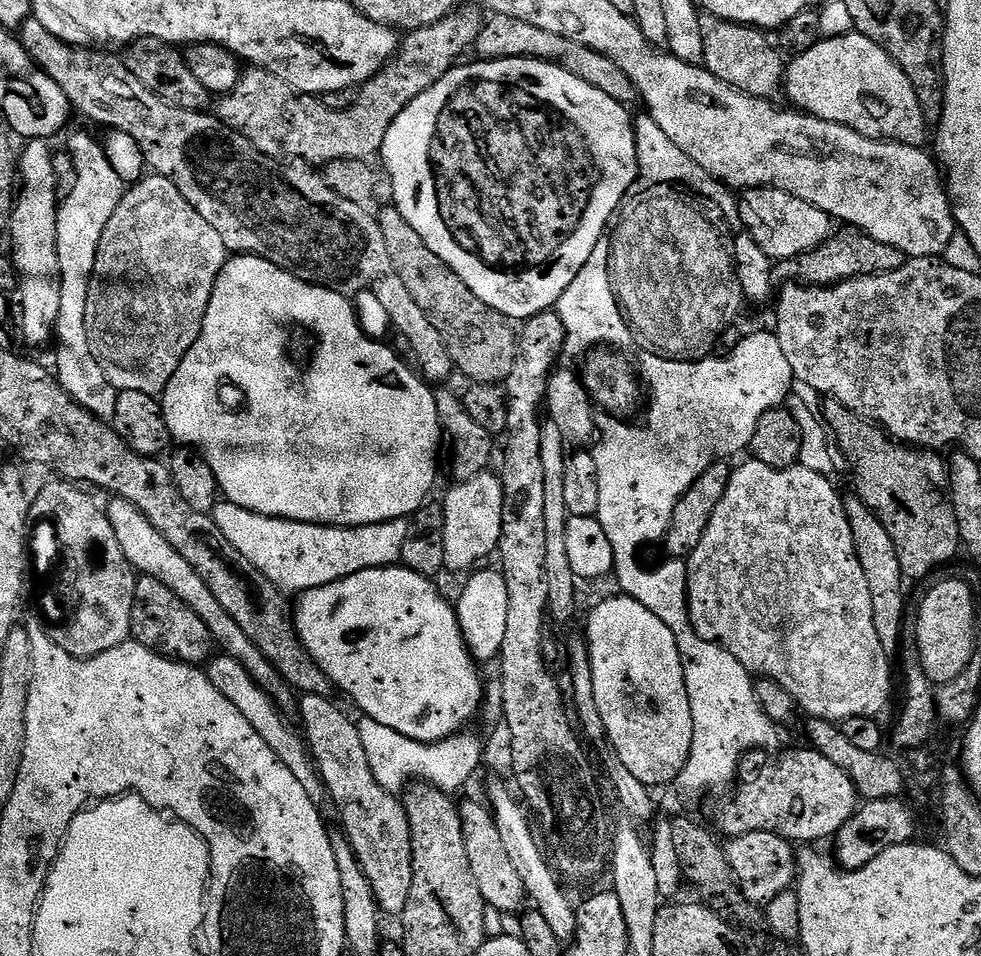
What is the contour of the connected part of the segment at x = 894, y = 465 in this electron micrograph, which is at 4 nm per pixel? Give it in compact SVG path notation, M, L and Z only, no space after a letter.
M829 399L822 411L822 419L843 459L852 463L852 476L856 479L855 495L860 497L872 513L886 526L890 538L896 547L898 562L909 581L919 582L932 572L943 569L961 551L958 518L948 495L948 466L943 456L936 450L925 450L919 446L909 446L891 436L883 428L865 420L857 412L852 412L838 401Z

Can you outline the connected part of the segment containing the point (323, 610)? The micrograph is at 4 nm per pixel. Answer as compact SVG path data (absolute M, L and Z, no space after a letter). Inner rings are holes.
M393 566L391 568L367 568L366 570L362 570L361 572L350 572L346 578L342 578L338 582L330 582L326 586L318 586L314 590L306 590L305 592L299 593L297 602L294 604L294 627L296 630L296 635L299 637L300 645L308 652L308 657L312 659L313 663L317 665L317 667L321 668L322 671L328 675L328 679L332 681L333 685L337 689L341 688L342 691L345 692L346 695L349 696L350 699L353 700L354 703L357 704L358 707L361 708L363 715L370 719L373 719L374 722L381 723L382 726L388 726L390 730L396 730L400 734L405 735L406 738L416 739L420 743L434 743L437 740L444 740L448 736L453 736L461 729L465 727L469 722L468 719L471 718L472 715L475 714L476 711L481 711L482 701L485 699L485 685L481 682L480 684L480 672L476 667L478 667L477 661L473 659L471 653L469 652L469 648L467 646L466 641L463 638L462 630L459 628L459 620L456 617L456 609L449 602L446 597L443 596L442 593L439 592L438 589L435 588L433 581L429 579L427 576L423 576L422 574L418 574L410 570L409 568L403 566Z

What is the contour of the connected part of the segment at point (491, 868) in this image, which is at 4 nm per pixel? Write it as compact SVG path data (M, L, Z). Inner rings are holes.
M468 800L458 808L462 838L466 844L466 858L470 860L470 874L474 874L474 882L478 882L478 890L482 890L482 898L487 907L497 908L501 914L516 914L525 907L523 904L526 904L522 878L518 878L510 857L502 847L502 838L498 835L491 811L481 804Z

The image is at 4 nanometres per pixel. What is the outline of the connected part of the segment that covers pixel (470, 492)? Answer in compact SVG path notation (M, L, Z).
M485 470L477 476L469 476L456 482L448 492L448 497L442 500L444 509L444 566L450 573L464 572L475 569L483 556L497 551L502 534L502 510L504 509L504 488L500 485L500 477L495 471Z

